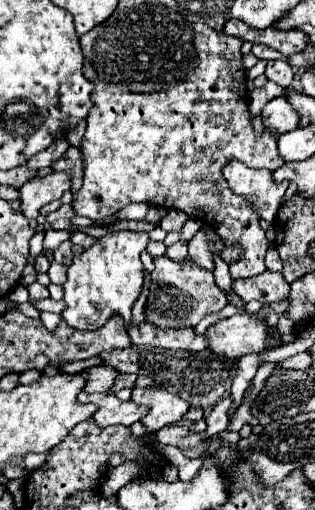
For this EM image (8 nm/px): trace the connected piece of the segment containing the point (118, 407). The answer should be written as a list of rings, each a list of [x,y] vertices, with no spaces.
[[[79,393],[79,403],[95,403],[99,409],[93,415],[95,423],[103,429],[109,425],[133,425],[135,421],[143,419],[147,415],[145,405],[135,405],[133,401],[119,401],[115,395],[109,393]]]

